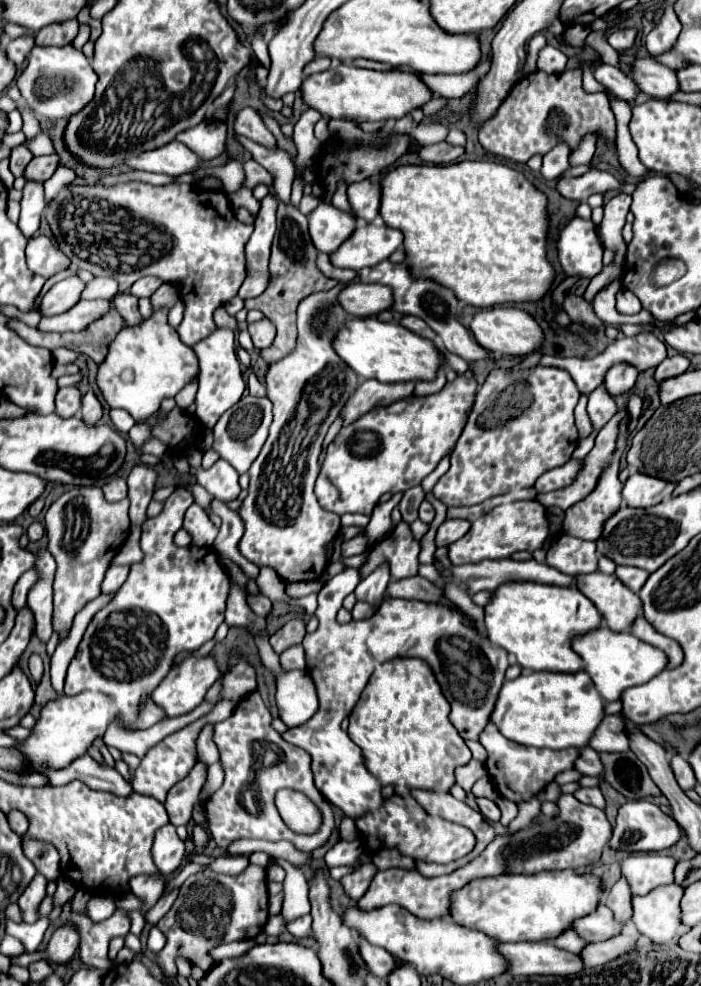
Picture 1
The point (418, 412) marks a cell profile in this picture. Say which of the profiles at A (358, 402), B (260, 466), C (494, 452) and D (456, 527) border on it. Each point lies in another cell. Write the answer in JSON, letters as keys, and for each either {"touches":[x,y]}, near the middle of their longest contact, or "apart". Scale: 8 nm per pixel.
{"A":{"touches":[397,401]},"B":{"touches":[317,499]},"C":{"touches":[466,420]},"D":"apart"}

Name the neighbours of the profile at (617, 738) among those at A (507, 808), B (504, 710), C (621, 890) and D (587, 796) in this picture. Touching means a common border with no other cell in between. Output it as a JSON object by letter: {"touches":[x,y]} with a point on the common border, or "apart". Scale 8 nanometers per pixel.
{"A":"apart","B":{"touches":[595,729]},"C":"apart","D":"apart"}

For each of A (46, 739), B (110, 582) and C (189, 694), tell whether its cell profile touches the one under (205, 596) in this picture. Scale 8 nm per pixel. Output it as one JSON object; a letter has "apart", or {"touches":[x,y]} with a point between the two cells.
{"A":{"touches":[108,697]},"B":{"touches":[123,581]},"C":{"touches":[155,689]}}

